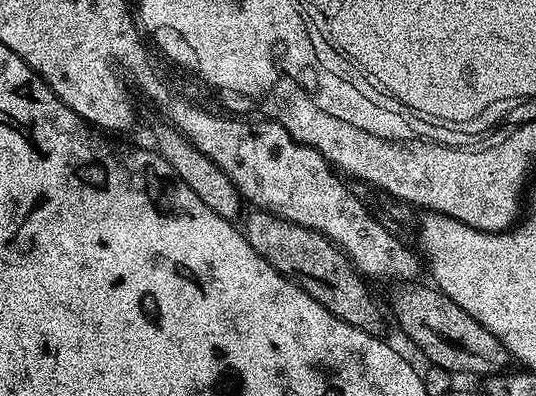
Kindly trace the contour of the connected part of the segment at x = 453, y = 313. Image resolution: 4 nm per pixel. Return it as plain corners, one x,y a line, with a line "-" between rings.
408,282
397,287
400,289
392,296
392,312
396,315
395,327
414,340
429,365
444,367
453,374
469,372
478,378
501,373
509,367
510,357
506,346
502,346
502,342
494,338
486,326
470,318
462,306
455,304
439,288
420,283

